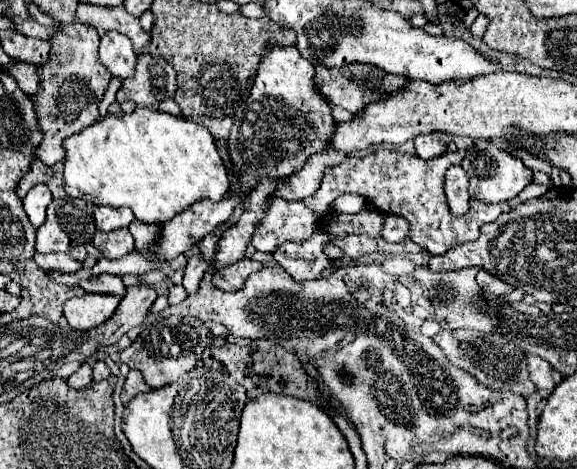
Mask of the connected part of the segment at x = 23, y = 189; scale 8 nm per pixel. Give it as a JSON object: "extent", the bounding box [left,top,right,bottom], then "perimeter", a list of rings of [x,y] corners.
{"extent":[16,159,52,199],"perimeter":[[[34,159],[34,161],[30,163],[28,173],[24,173],[24,177],[20,179],[18,189],[16,189],[16,195],[18,195],[20,199],[24,199],[26,193],[28,193],[34,185],[38,185],[38,183],[46,183],[50,177],[52,177],[52,169],[50,169],[48,165],[44,165],[42,161]]]}

